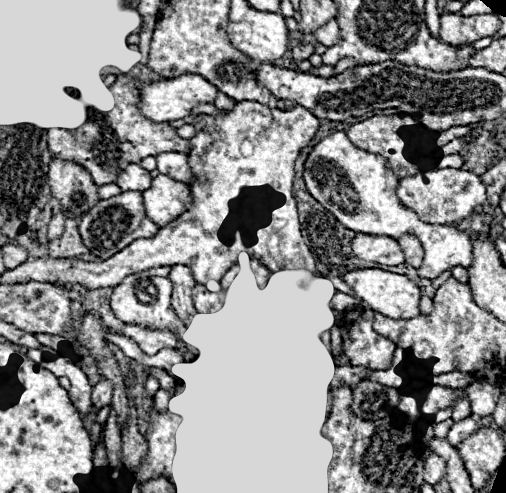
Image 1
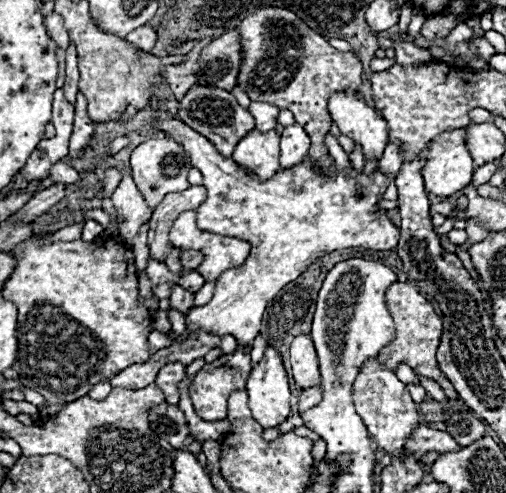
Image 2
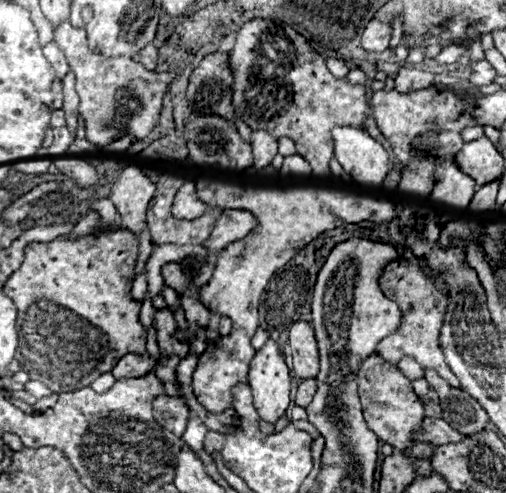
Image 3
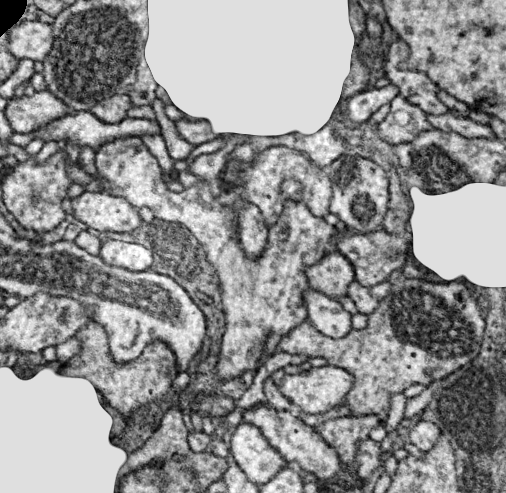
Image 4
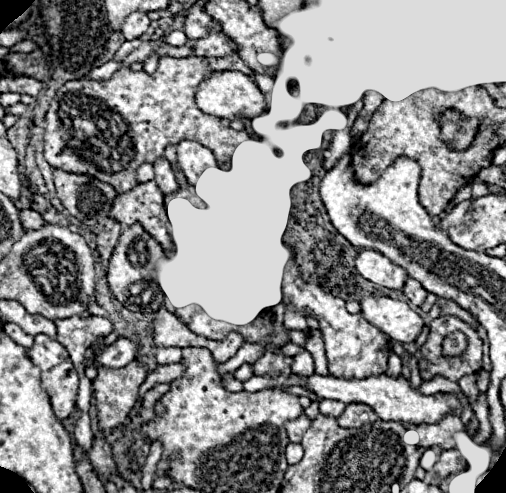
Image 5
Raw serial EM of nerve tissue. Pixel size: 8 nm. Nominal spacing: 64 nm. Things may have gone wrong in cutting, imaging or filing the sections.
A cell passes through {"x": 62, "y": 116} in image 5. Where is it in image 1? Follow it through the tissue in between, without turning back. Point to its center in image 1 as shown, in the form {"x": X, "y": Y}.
{"x": 105, "y": 133}

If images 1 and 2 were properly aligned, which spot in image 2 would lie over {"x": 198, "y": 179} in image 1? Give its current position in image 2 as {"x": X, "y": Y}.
{"x": 291, "y": 168}

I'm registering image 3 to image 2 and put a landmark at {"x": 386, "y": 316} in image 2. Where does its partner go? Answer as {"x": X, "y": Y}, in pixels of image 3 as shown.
{"x": 386, "y": 300}

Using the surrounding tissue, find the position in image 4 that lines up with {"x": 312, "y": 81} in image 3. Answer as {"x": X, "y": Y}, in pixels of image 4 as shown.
{"x": 411, "y": 365}

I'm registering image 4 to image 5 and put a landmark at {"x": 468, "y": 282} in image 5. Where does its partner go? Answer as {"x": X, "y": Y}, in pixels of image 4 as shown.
{"x": 36, "y": 264}

